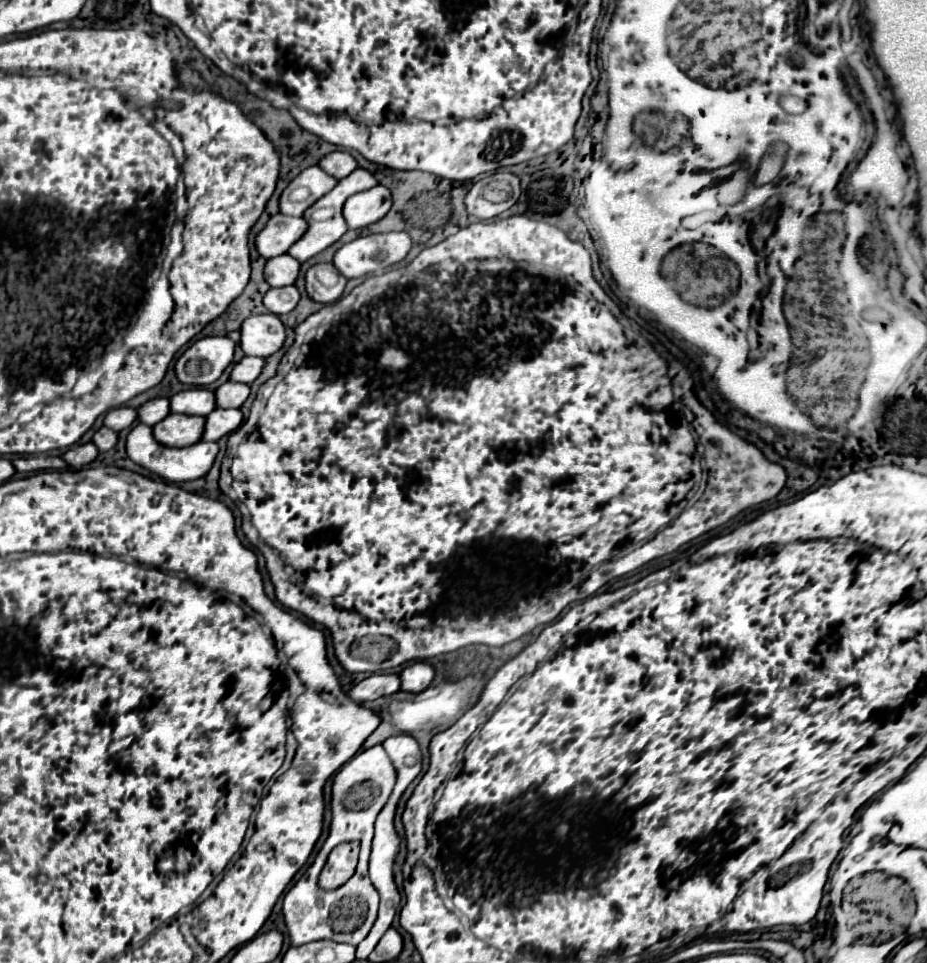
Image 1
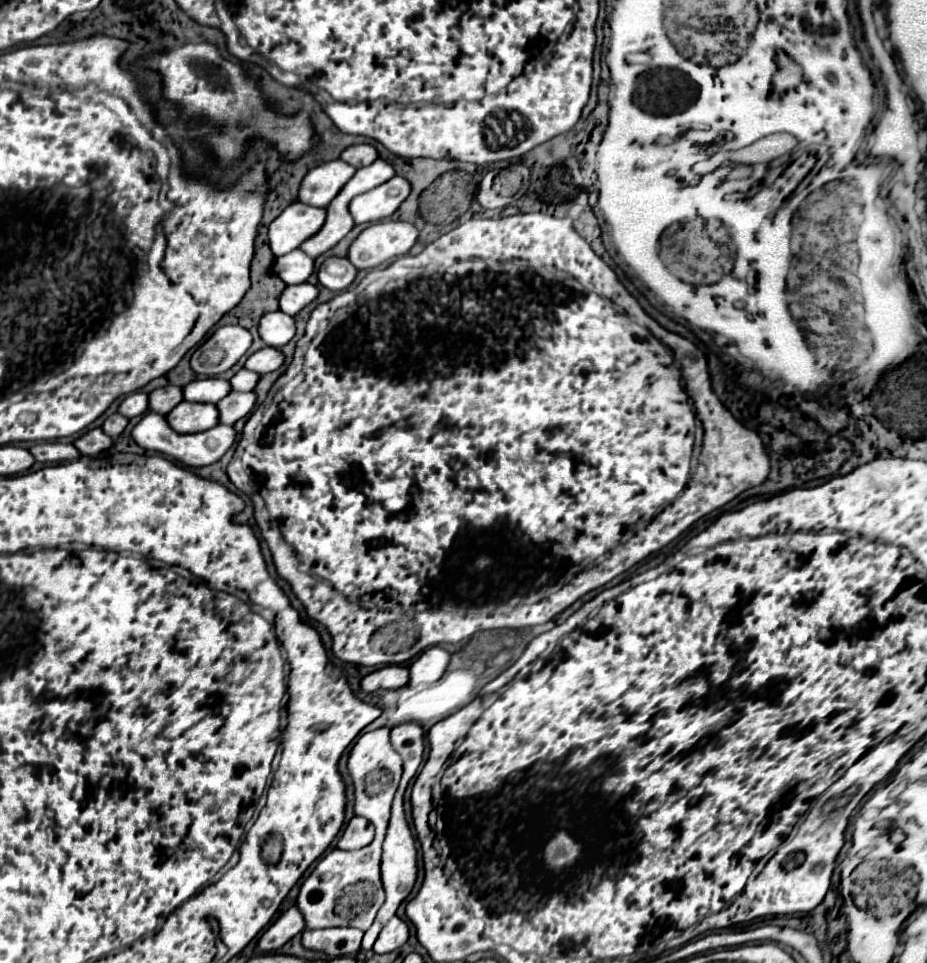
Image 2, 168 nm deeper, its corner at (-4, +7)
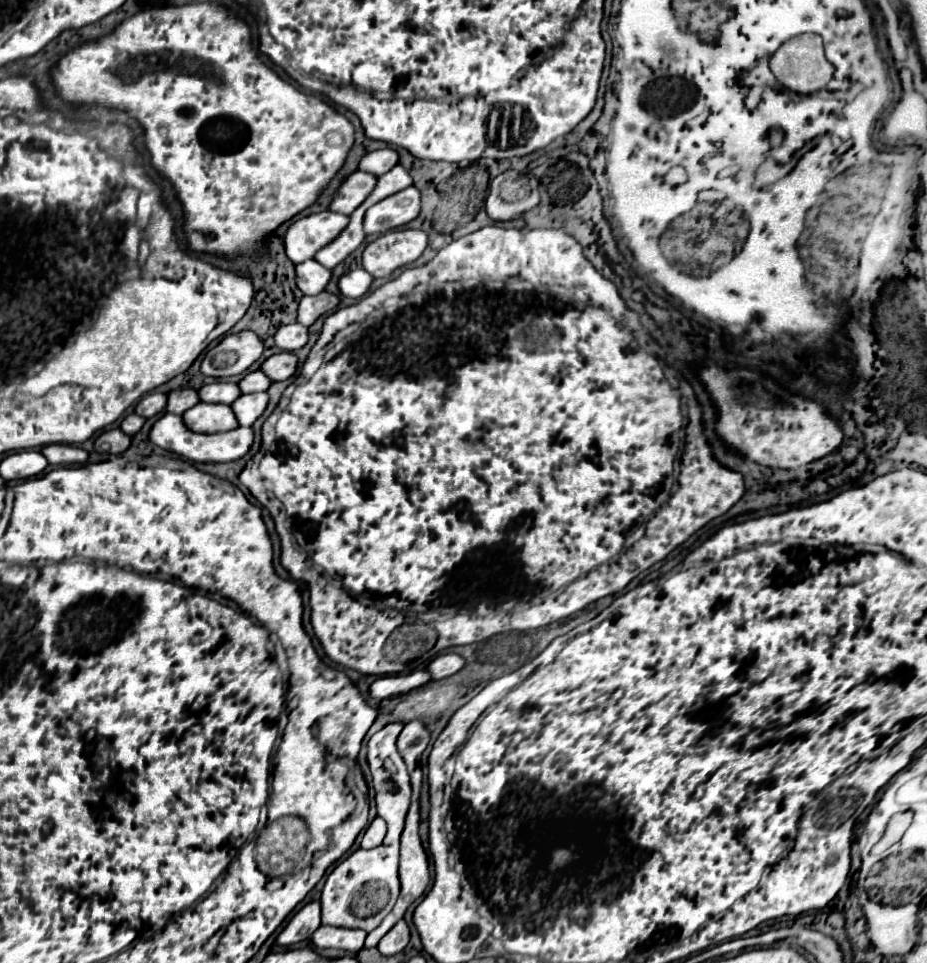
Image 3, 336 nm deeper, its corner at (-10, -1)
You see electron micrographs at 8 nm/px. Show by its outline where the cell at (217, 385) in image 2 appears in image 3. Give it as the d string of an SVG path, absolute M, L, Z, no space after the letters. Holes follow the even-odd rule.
M213 382L199 390L199 398L203 402L213 402L213 404L233 404L239 396L241 396L239 386L231 382Z

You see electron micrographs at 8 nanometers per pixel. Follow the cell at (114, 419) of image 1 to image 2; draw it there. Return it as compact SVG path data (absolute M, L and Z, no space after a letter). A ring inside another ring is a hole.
M143 392L129 394L119 406L119 414L125 418L135 418L145 412L147 412L147 394L143 394Z

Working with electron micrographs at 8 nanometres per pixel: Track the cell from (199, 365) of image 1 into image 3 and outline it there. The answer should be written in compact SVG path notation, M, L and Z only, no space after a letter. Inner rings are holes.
M251 330L225 336L213 346L203 362L201 372L211 378L227 378L245 372L263 354L263 342Z

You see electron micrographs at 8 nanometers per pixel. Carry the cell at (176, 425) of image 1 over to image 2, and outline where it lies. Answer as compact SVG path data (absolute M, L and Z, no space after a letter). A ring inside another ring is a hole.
M183 400L177 410L171 410L165 416L165 420L173 430L181 434L203 432L217 426L217 408L215 404L193 404Z

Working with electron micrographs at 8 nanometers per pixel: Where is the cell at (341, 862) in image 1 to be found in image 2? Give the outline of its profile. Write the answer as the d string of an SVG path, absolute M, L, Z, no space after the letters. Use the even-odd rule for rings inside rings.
M351 818L351 822L347 824L343 836L337 842L339 850L361 850L365 848L371 840L373 840L373 826L365 820L365 818Z

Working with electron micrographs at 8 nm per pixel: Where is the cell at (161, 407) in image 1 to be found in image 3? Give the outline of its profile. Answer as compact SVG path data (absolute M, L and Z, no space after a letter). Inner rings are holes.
M183 388L183 390L173 390L169 392L167 400L167 412L171 414L183 414L189 408L193 408L199 402L199 394L193 388Z

